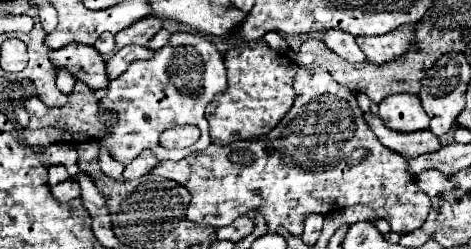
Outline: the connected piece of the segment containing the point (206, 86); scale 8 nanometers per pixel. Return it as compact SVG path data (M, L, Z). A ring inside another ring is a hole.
M172 33L168 45L164 45L150 61L134 61L120 77L110 81L110 93L100 105L106 111L116 111L118 123L104 139L100 139L100 143L124 165L142 149L150 149L158 159L182 159L194 151L206 149L210 137L204 109L216 95L224 93L224 89L228 89L228 81L220 51L200 33ZM176 125L196 125L202 129L202 135L186 149L162 147L162 131Z

